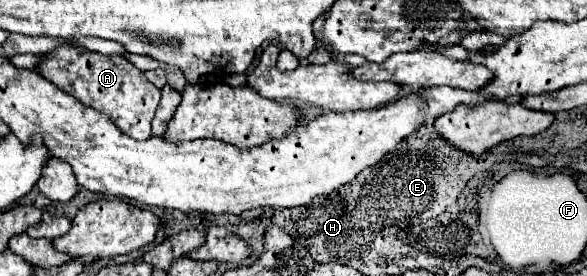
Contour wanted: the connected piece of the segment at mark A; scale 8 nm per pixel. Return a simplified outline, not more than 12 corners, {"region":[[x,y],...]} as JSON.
{"region":[[74,46],[38,68],[62,92],[152,136],[162,94],[126,58]]}

